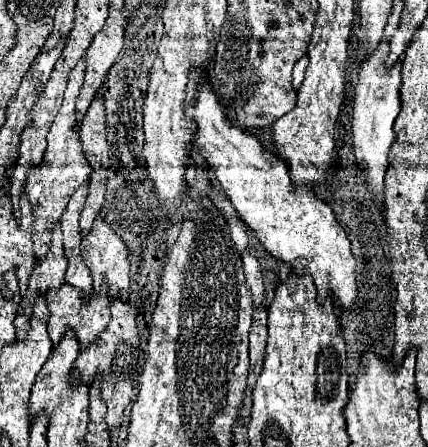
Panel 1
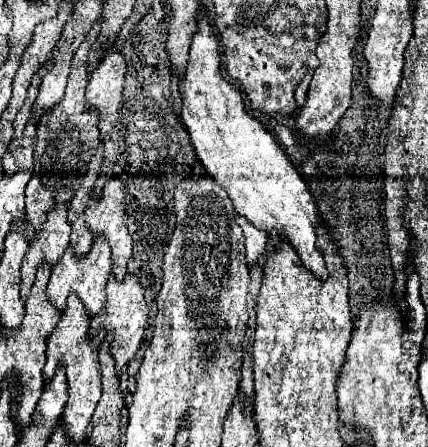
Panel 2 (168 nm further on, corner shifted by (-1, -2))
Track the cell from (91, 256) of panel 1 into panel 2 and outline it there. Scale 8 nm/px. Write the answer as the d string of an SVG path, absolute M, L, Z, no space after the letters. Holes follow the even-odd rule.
M119 177L109 179L101 191L101 197L93 197L87 203L85 223L93 231L93 235L103 235L109 241L113 253L113 273L117 275L117 279L123 279L123 275L127 273L133 239L127 229L123 181Z

